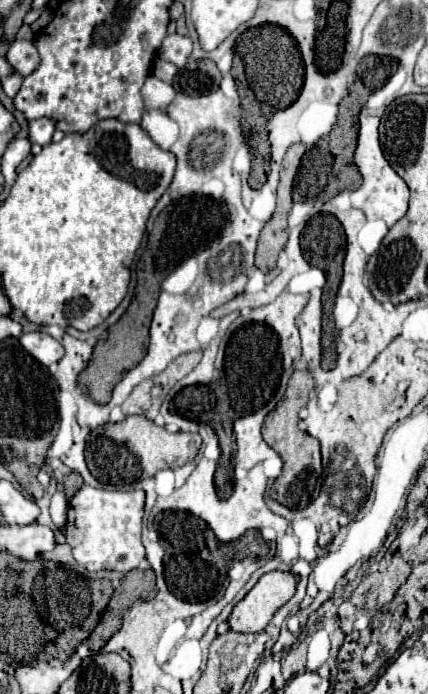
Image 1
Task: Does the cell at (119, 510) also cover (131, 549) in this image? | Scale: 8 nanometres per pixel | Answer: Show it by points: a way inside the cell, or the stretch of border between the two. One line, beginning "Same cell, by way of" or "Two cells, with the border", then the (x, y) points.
Same cell, by way of (127, 548)

